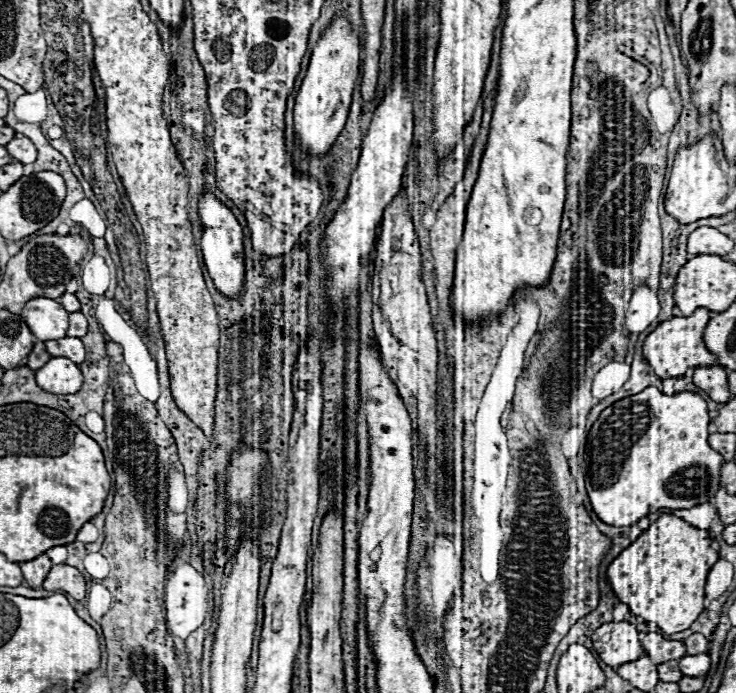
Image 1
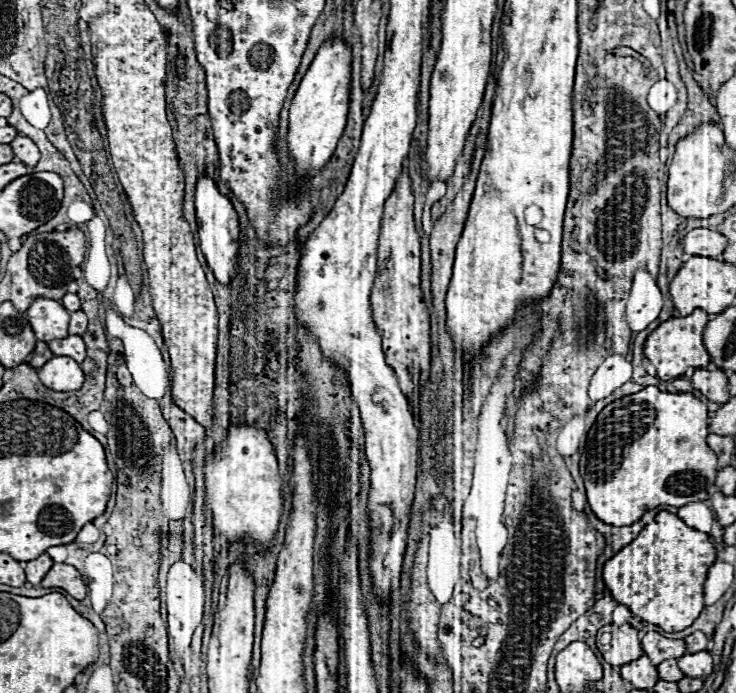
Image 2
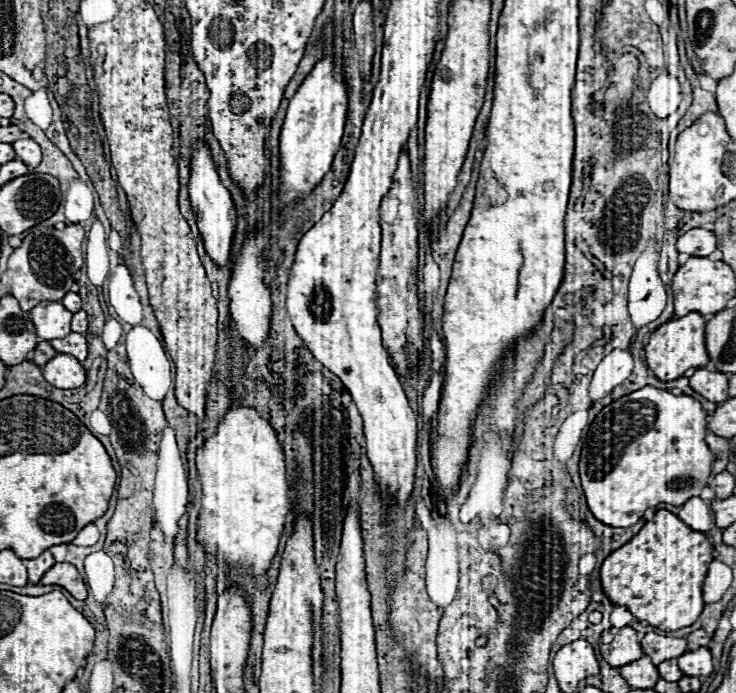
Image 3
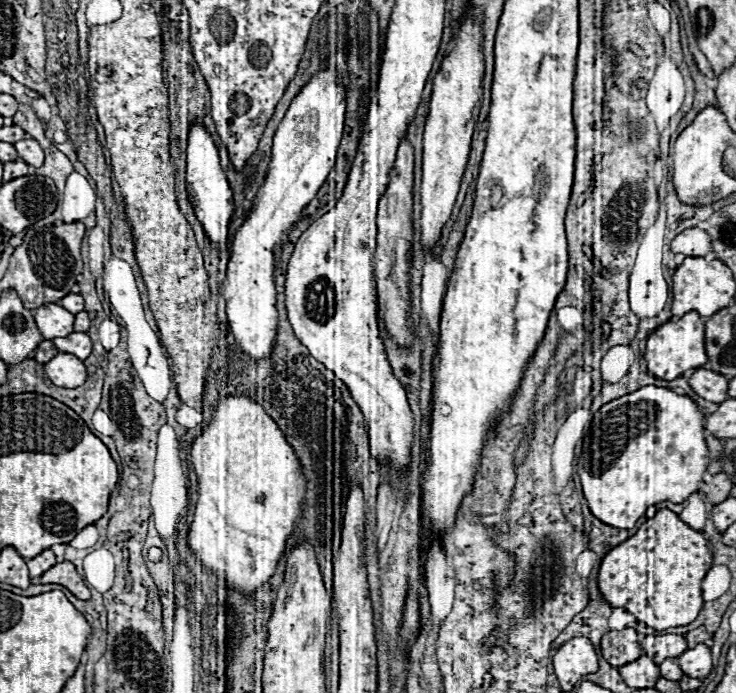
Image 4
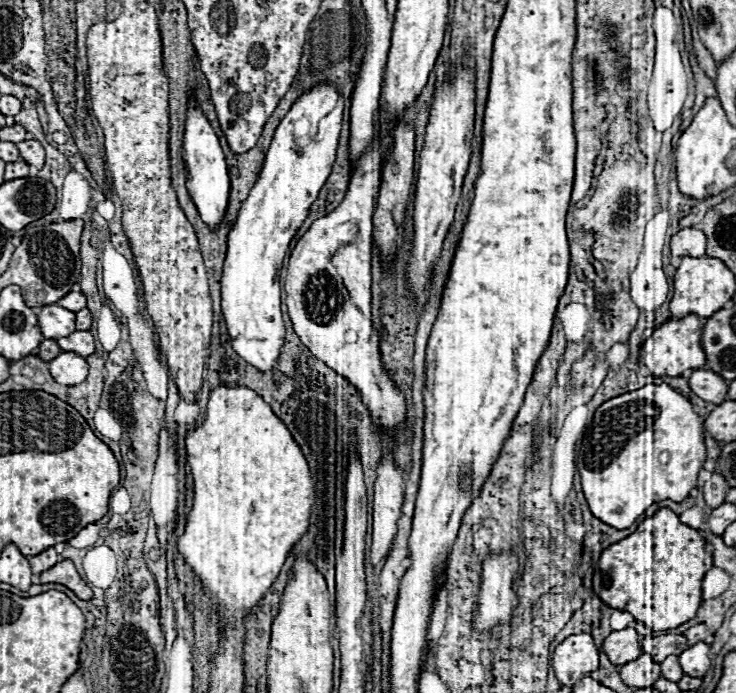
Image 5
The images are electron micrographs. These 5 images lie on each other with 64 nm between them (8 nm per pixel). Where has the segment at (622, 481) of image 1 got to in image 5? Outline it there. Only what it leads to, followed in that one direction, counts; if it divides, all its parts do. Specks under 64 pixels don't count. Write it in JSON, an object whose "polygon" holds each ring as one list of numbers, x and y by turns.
{"polygon":[[646,384,640,390,620,394,596,408,594,422,586,428,584,442,578,452,578,472,582,476,584,496,592,514,604,524,624,530,632,526,636,518,654,502,686,500,690,490,696,486,704,460,704,424,694,412,692,402,668,384]]}

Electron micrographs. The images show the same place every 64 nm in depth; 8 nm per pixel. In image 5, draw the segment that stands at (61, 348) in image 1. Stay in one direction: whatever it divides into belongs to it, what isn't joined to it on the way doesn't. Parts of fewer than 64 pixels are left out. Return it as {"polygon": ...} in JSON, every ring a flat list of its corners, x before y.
{"polygon":[[76,330,66,338,58,338,56,342,60,344,60,348,64,352,80,352,80,356,84,356,84,358,94,354,94,350,96,350,94,336,90,330]]}

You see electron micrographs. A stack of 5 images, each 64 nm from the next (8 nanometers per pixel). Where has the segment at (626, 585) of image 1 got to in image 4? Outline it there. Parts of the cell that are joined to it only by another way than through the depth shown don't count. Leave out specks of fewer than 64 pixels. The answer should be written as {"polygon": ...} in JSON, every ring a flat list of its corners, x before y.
{"polygon":[[664,508,658,510,654,518,646,520,634,536,612,548,602,558,598,572,598,588,612,608,624,608,626,612,634,614,640,622,646,622,654,630,668,630,676,626,686,626,698,616,704,604,700,584,704,580,704,572,708,572,710,566,712,566,712,554,702,532,692,530,688,524,680,520,678,514]]}

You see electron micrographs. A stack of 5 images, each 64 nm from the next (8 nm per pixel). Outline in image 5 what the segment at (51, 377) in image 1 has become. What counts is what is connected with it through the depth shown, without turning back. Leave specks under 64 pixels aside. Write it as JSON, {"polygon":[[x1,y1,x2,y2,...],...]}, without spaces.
{"polygon":[[62,352,54,360,50,360,50,374,60,384,82,384,88,376,88,364,86,358,74,354,74,352]]}

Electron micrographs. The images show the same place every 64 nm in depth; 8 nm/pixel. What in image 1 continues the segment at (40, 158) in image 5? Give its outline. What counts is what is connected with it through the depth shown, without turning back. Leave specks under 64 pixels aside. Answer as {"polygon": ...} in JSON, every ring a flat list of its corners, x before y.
{"polygon":[[18,136,18,138,10,140,6,144,6,148,8,148,8,152,12,152,12,158,20,160,22,164,34,164,36,162,38,150,26,136]]}

